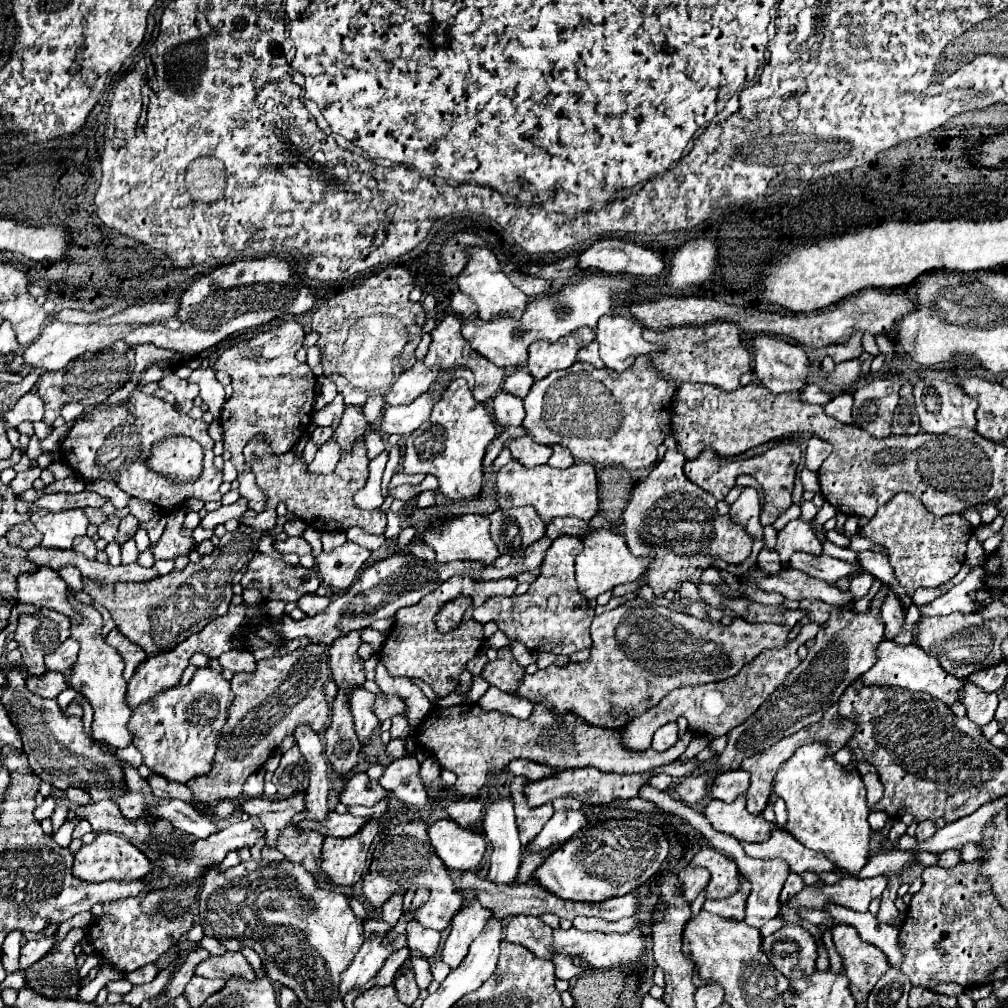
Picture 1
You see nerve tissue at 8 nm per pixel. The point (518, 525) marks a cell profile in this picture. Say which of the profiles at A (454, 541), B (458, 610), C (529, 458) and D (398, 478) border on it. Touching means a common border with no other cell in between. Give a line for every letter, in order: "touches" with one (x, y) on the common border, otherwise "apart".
A: touches (491, 535)
B: apart
C: apart
D: apart

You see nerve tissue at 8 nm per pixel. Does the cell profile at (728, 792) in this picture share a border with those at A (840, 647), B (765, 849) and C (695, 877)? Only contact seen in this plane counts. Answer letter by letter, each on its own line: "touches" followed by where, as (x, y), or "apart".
A: touches (719, 774)
B: apart
C: apart

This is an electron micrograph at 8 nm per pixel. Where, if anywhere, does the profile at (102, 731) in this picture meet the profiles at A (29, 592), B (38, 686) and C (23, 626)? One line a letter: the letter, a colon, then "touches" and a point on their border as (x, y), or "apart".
A: touches (71, 605)
B: touches (66, 680)
C: touches (69, 627)

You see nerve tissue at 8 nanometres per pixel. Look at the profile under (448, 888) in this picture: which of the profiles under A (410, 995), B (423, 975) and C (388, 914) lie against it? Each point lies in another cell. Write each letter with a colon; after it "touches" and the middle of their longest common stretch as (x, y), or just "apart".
A: apart
B: apart
C: touches (392, 897)

